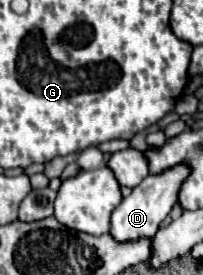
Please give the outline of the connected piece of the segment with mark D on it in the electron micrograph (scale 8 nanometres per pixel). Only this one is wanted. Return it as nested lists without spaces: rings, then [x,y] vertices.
[[[179,165],[173,167],[171,171],[165,171],[163,175],[149,175],[145,177],[137,187],[133,187],[131,195],[125,197],[111,213],[111,237],[117,243],[125,243],[125,241],[137,241],[137,239],[149,239],[151,235],[155,235],[155,231],[159,229],[159,223],[169,215],[171,207],[177,205],[177,191],[179,191],[179,183],[183,183],[183,179],[187,177],[187,167]]]

